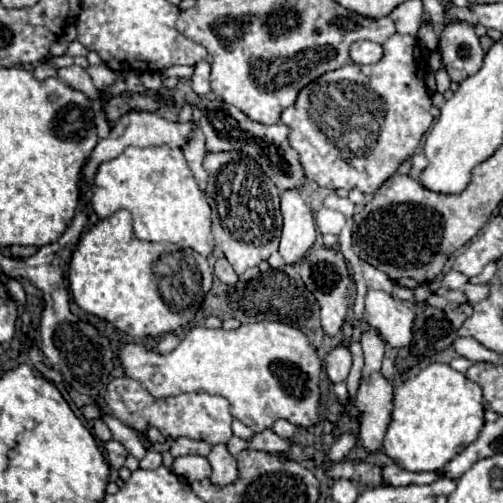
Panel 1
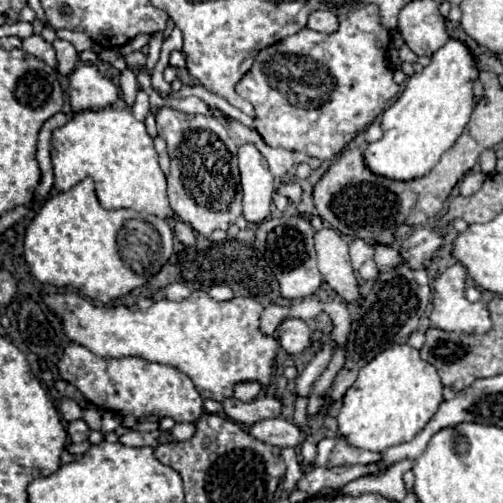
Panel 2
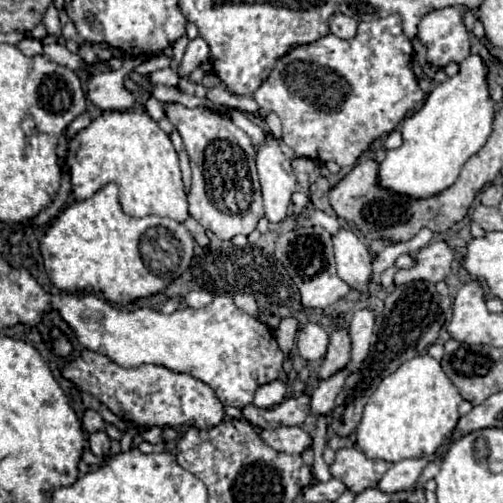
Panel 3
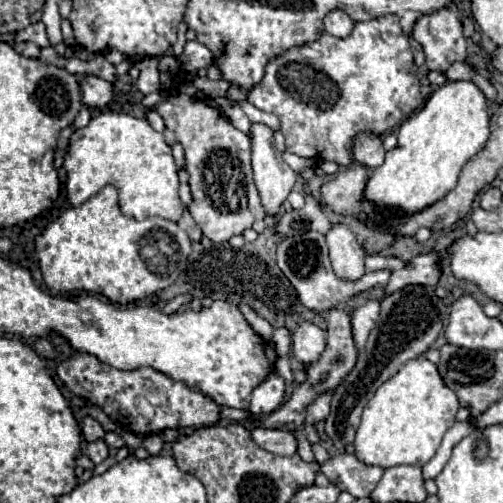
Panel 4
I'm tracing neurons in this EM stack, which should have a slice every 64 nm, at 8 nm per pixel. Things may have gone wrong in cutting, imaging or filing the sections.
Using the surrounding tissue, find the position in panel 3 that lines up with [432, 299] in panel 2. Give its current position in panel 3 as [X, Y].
[454, 307]

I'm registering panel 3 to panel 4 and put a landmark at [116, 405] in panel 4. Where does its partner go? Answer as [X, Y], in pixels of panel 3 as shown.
[117, 402]

